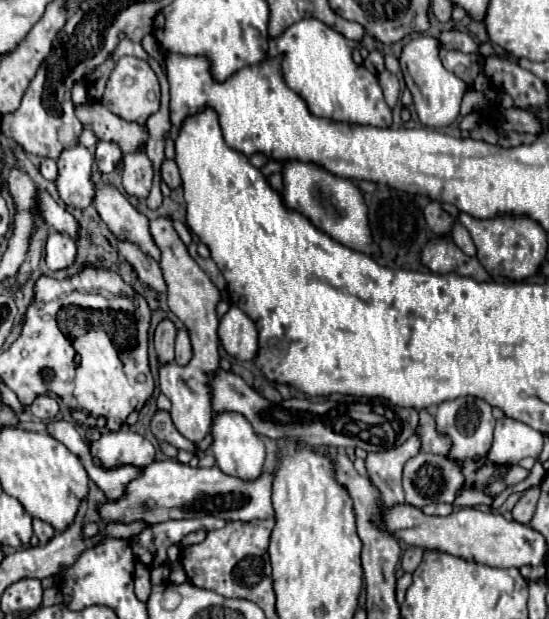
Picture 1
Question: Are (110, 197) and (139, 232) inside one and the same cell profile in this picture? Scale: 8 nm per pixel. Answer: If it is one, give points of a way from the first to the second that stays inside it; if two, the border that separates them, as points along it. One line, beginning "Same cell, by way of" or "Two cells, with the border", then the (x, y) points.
Same cell, by way of (113, 200)

